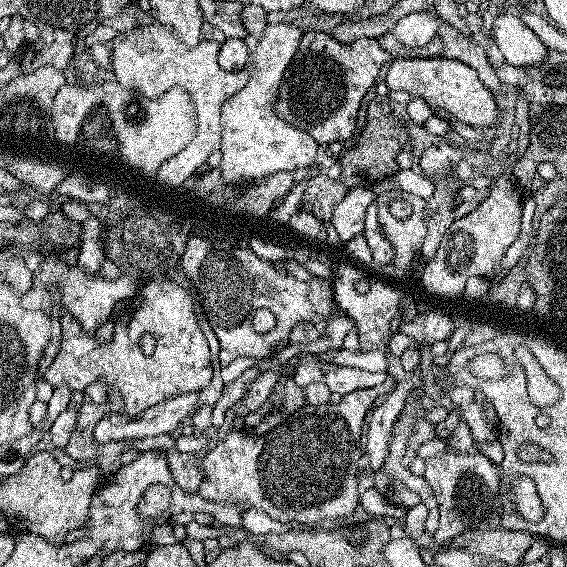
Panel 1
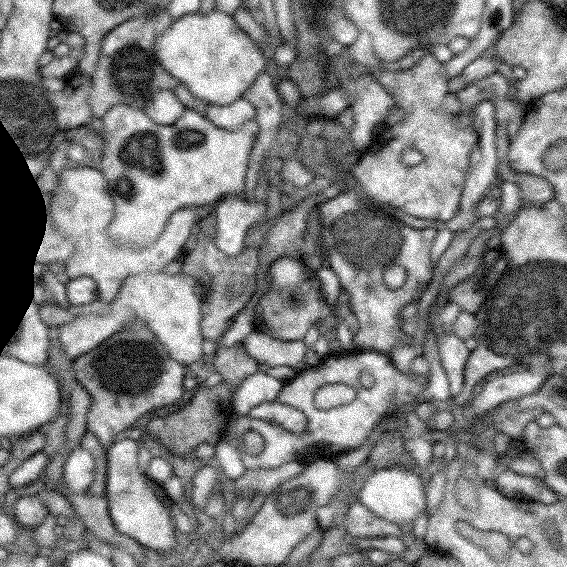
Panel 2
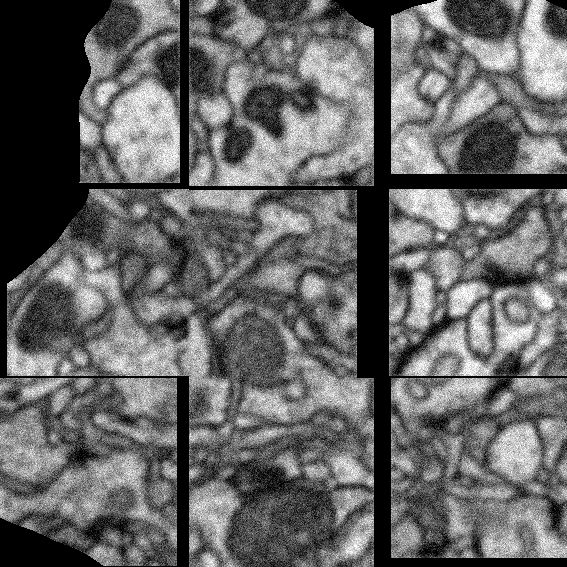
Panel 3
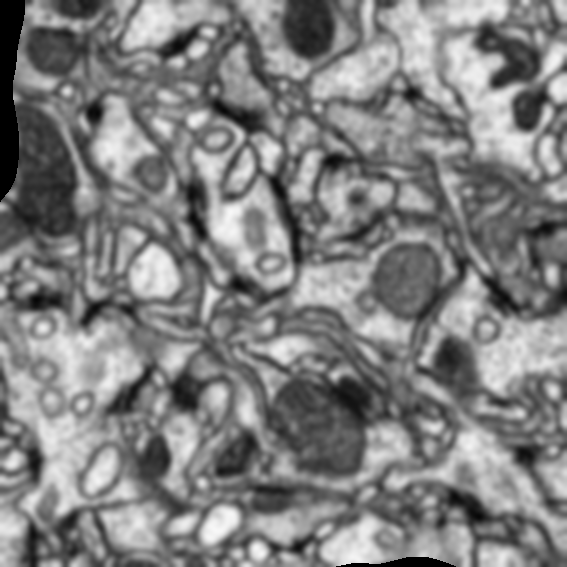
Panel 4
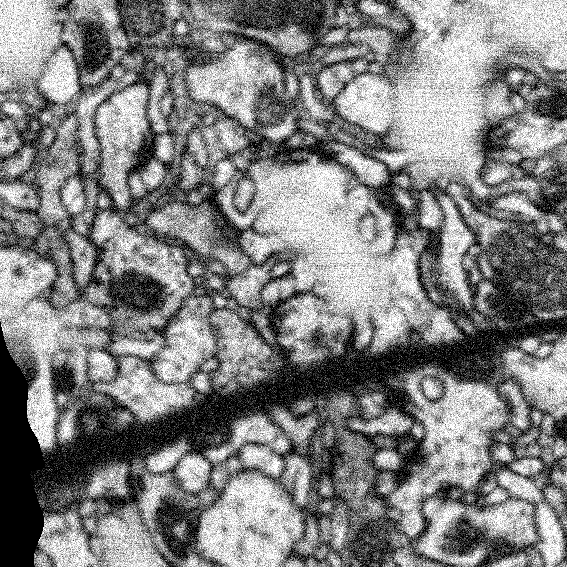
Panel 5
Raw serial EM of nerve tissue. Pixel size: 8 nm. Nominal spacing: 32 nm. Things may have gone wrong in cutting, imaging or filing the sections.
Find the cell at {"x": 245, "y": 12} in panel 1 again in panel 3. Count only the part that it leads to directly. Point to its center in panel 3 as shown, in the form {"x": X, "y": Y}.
{"x": 467, "y": 70}

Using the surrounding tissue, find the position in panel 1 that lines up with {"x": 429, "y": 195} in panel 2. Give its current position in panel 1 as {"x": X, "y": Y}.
{"x": 186, "y": 359}

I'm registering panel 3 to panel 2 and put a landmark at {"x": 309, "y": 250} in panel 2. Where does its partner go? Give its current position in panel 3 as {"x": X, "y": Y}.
{"x": 283, "y": 301}

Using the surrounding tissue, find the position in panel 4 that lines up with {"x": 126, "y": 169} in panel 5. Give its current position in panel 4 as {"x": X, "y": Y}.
{"x": 192, "y": 24}

